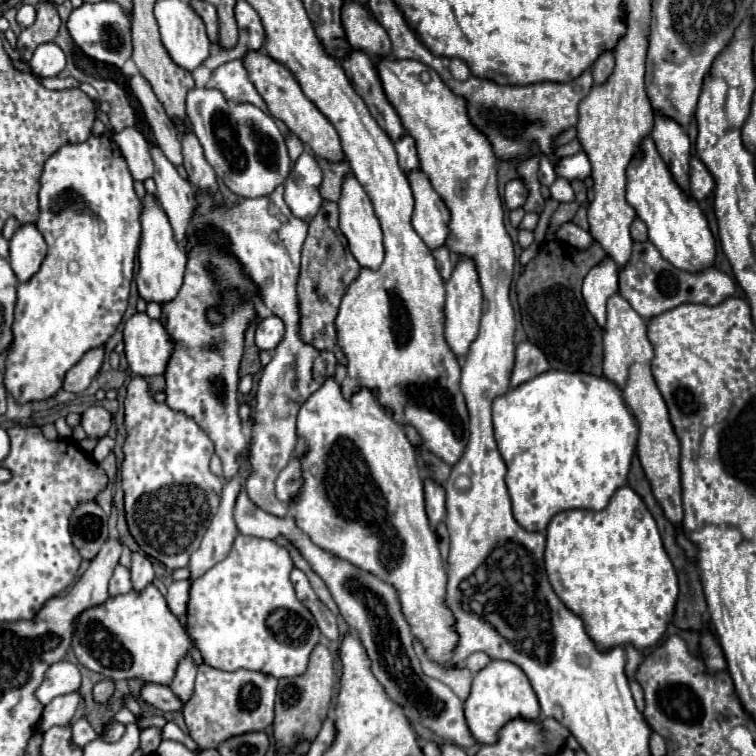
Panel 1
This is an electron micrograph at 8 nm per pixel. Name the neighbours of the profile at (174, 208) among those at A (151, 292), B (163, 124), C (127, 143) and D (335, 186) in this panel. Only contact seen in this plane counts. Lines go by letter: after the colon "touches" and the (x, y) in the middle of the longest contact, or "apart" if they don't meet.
A: touches (168, 221)
B: touches (165, 155)
C: touches (152, 160)
D: apart

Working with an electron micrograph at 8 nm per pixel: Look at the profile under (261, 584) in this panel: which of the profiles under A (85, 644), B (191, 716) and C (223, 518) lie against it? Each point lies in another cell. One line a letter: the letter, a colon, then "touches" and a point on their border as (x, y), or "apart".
A: touches (187, 633)
B: touches (241, 668)
C: touches (217, 562)

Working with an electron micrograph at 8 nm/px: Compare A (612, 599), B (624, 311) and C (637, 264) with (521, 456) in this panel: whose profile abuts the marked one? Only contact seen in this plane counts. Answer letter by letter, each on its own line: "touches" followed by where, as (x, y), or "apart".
A: touches (584, 508)
B: touches (628, 409)
C: apart

